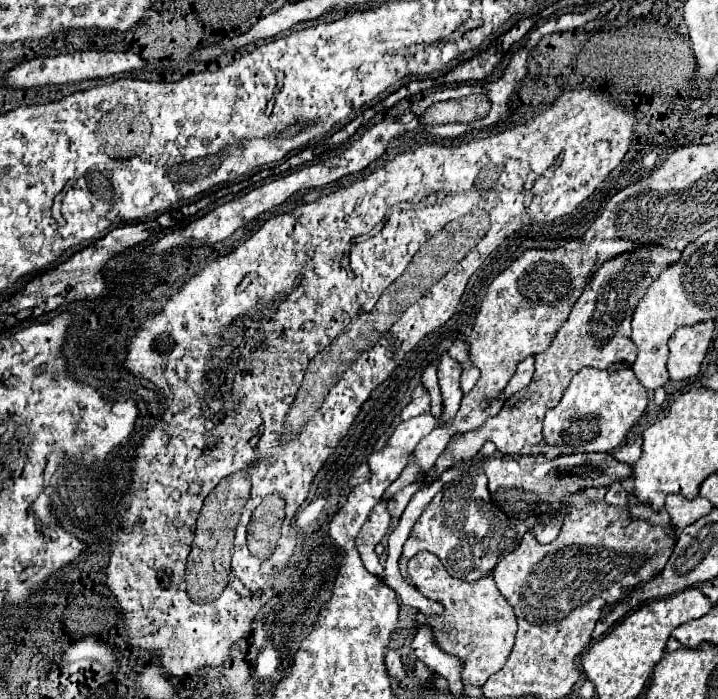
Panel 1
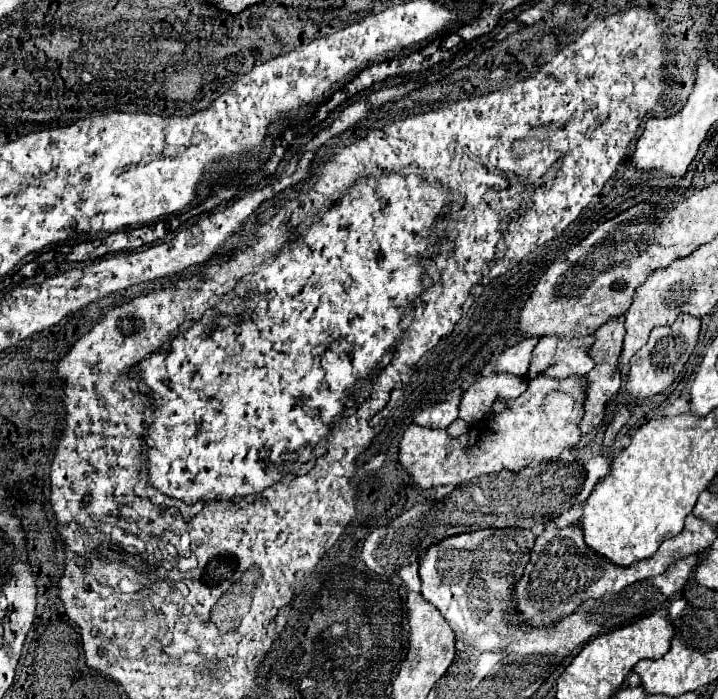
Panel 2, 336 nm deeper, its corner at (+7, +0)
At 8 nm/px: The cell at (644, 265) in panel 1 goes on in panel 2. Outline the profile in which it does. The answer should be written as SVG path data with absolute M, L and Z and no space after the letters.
M622 318L618 320L608 320L602 328L596 330L596 342L590 350L590 356L594 358L596 366L586 374L588 378L588 388L586 388L586 404L584 404L584 418L582 418L582 424L580 424L580 430L586 434L586 432L592 432L594 428L600 426L604 414L606 414L606 406L614 400L614 396L618 394L620 390L620 370L618 370L618 356L620 356L620 350L622 350L622 340L624 340L624 324L622 324Z

